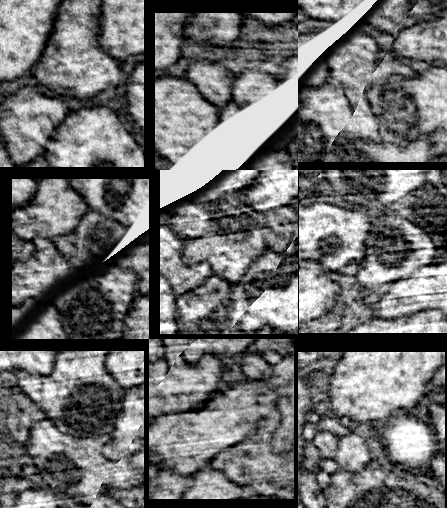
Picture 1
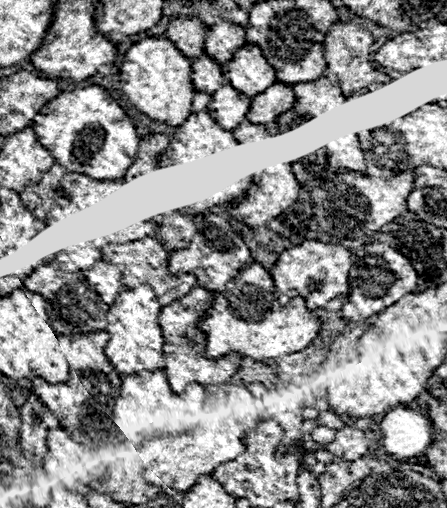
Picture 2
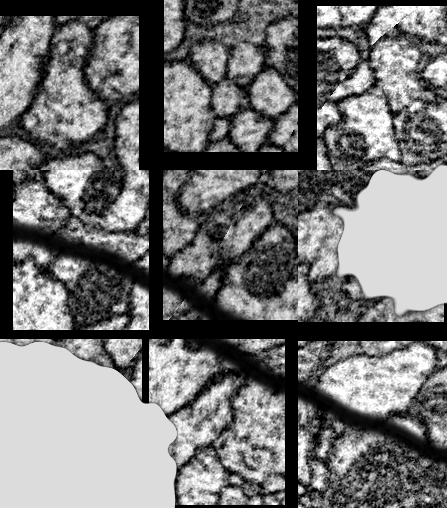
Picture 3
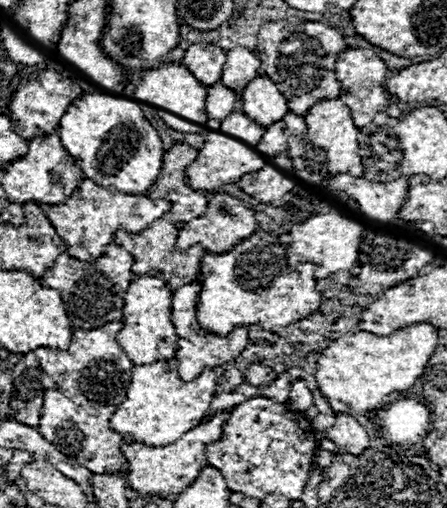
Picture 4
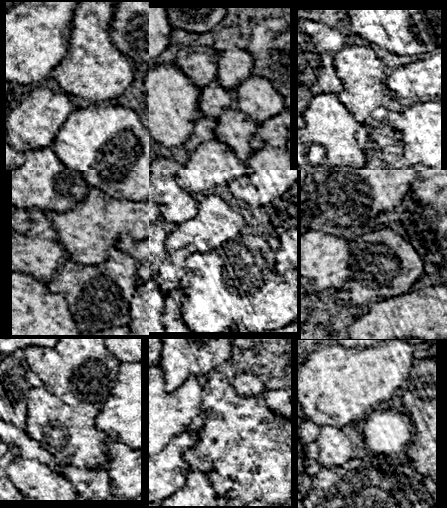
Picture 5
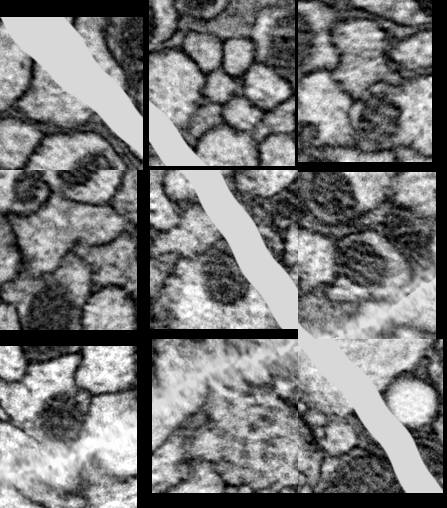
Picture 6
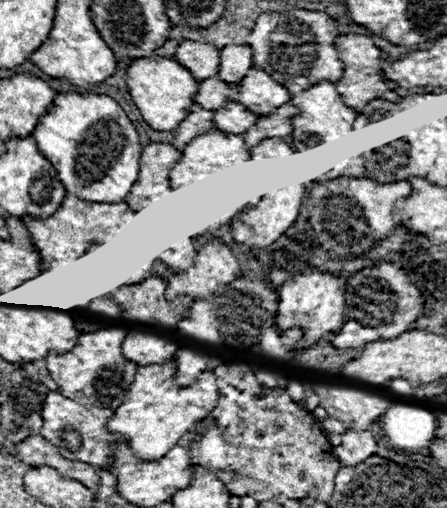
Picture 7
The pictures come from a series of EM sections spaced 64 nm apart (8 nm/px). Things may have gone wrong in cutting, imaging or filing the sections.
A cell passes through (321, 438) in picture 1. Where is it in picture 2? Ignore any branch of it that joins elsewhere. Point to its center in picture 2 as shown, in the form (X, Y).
(323, 435)

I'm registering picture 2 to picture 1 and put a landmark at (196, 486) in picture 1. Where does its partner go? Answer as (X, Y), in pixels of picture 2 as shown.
(195, 498)

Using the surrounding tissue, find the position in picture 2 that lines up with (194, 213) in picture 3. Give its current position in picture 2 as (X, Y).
(189, 212)

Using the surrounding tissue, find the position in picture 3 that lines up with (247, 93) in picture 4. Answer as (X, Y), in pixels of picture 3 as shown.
(252, 88)

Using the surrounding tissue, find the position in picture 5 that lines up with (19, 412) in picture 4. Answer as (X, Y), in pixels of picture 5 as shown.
(6, 410)

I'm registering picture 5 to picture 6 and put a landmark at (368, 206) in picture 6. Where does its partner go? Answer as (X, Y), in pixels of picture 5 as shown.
(384, 203)

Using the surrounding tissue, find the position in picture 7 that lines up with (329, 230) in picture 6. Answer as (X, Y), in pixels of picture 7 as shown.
(341, 265)

